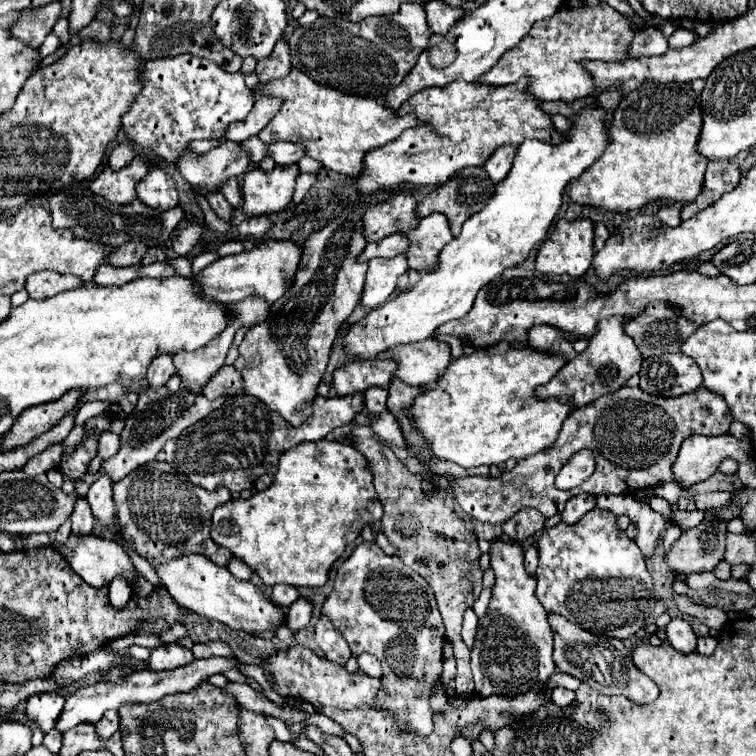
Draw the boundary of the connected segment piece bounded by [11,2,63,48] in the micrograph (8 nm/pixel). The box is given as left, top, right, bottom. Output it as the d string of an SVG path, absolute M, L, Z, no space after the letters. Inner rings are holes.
M61 2L35 8L35 12L23 14L23 18L11 28L11 34L33 48L39 48L43 38L53 30L55 22L61 18L61 14L63 14Z

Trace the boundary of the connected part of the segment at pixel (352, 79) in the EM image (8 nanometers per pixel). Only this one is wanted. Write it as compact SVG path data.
M403 4L393 16L371 16L357 24L317 18L311 26L299 26L289 38L291 62L321 86L353 96L381 98L411 72L419 54L429 48L431 34L419 4Z

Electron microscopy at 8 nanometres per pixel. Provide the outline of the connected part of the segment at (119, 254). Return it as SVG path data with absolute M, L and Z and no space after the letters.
M127 242L119 248L115 248L115 252L111 256L107 256L107 264L115 264L117 268L127 268L127 266L139 266L141 258L145 254L145 244L137 244L137 242Z

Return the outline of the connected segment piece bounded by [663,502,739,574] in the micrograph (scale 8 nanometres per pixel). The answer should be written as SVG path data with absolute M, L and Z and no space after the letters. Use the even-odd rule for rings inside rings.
M731 502L719 510L709 510L709 518L703 520L699 526L687 530L681 534L679 540L675 540L675 544L663 554L663 560L667 562L667 566L677 572L677 574L693 574L693 572L709 572L715 568L715 564L719 560L723 560L723 552L725 552L725 524L731 518L739 516L739 508Z

